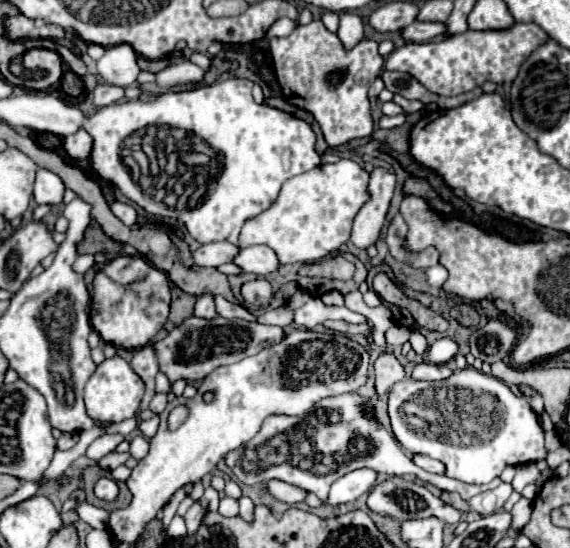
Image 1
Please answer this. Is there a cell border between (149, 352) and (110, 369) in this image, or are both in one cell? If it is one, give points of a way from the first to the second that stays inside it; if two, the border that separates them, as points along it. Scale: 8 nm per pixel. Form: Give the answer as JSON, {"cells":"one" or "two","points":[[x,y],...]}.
{"cells":"two","points":[[128,359],[132,369],[136,371],[145,383],[145,393],[140,405],[140,412]]}

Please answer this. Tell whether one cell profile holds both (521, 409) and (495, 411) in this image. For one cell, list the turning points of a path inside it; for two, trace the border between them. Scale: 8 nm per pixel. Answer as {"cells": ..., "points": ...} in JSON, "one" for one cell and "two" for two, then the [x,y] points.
{"cells":"one","points":[[508,415]]}

